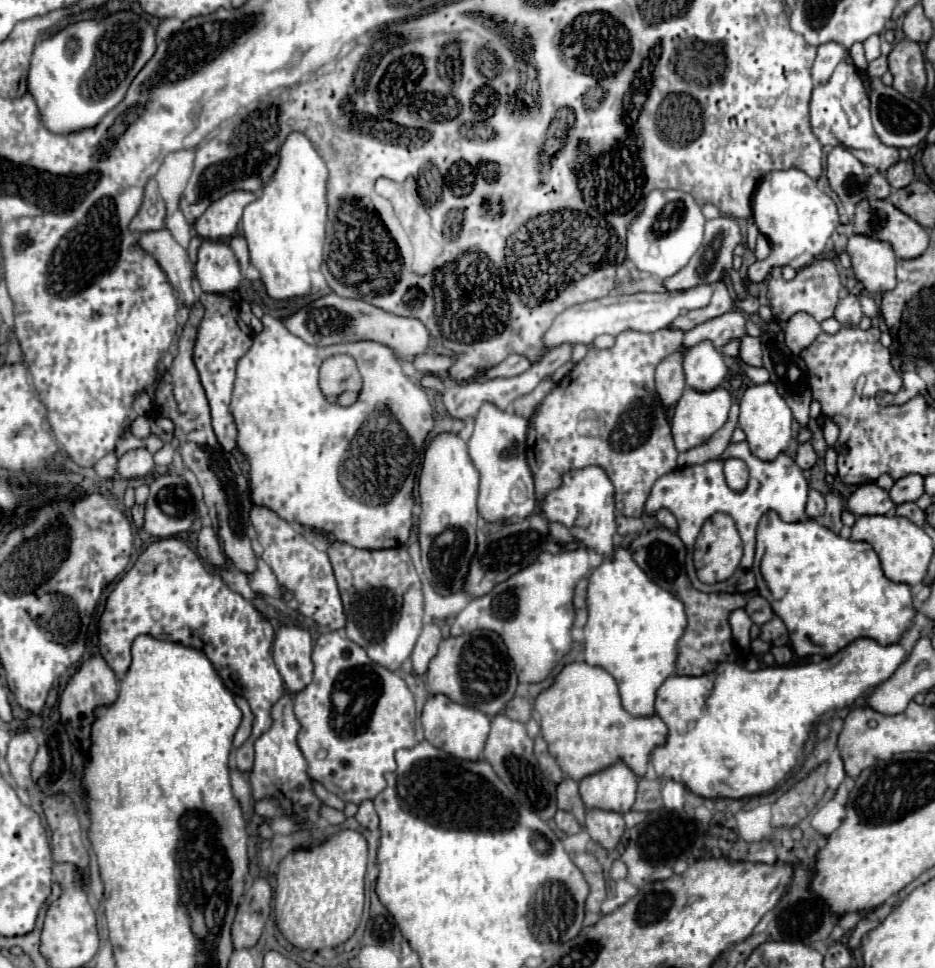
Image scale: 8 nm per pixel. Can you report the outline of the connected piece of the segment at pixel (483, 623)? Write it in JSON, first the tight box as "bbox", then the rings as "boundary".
{"bbox":[452,545,588,683],"boundary":[[[584,545],[576,551],[548,553],[542,551],[534,565],[518,571],[514,577],[498,583],[490,593],[472,599],[452,621],[452,635],[472,633],[474,629],[496,631],[508,647],[514,661],[518,681],[536,683],[542,681],[556,661],[564,657],[572,647],[570,629],[574,623],[572,595],[576,583],[588,575],[588,551]]]}

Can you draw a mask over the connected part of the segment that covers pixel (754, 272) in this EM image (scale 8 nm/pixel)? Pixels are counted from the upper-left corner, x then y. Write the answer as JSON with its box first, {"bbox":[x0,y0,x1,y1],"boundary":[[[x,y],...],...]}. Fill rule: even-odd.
{"bbox":[747,261,772,283],"boundary":[[[757,261],[747,270],[747,279],[750,283],[760,283],[767,275],[769,275],[772,269],[763,269],[763,261]]]}

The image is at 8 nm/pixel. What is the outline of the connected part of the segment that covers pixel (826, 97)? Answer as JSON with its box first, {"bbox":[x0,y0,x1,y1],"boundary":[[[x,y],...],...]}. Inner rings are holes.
{"bbox":[810,63,898,171],"boundary":[[[840,63],[834,69],[828,83],[814,87],[810,101],[810,123],[814,135],[822,145],[848,147],[852,149],[854,157],[858,157],[862,163],[870,167],[886,171],[890,165],[898,161],[898,149],[884,145],[882,141],[878,141],[878,135],[874,133],[872,119],[868,113],[868,95],[864,91],[862,79],[854,65]]]}

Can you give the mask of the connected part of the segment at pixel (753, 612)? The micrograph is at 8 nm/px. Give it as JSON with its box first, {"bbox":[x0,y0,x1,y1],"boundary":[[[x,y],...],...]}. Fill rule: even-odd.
{"bbox":[744,595,774,625],"boundary":[[[752,595],[744,607],[744,611],[750,615],[750,619],[756,623],[756,625],[764,625],[766,621],[770,621],[774,617],[770,605],[766,599],[762,599],[760,595]]]}

